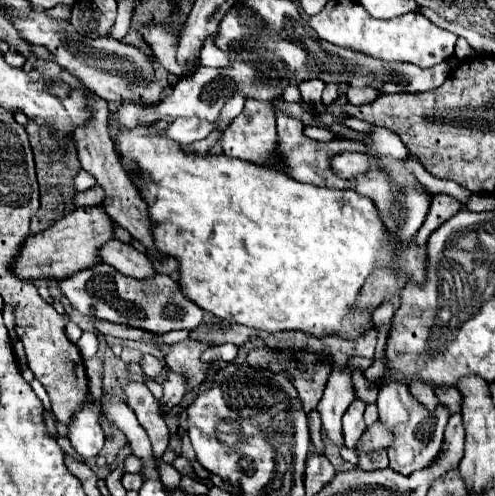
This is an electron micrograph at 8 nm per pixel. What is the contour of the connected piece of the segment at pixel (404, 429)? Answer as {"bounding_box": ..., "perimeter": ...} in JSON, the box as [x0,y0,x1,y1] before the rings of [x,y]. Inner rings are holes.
{"bounding_box":[377,385,449,475],"perimeter":[[[383,385],[377,397],[377,407],[379,407],[379,423],[387,425],[389,431],[393,431],[393,443],[387,449],[389,453],[389,467],[409,475],[415,469],[423,469],[429,467],[431,461],[435,461],[435,457],[441,451],[441,443],[443,443],[443,429],[447,425],[449,419],[449,411],[441,405],[437,406],[435,411],[429,411],[425,407],[421,407],[421,403],[409,393],[409,389],[405,385]]]}

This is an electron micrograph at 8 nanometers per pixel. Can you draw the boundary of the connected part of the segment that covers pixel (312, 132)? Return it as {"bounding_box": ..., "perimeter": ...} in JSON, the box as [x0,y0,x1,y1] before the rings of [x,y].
{"bounding_box":[303,125,339,141],"perimeter":[[[307,125],[303,131],[307,133],[307,137],[315,137],[317,141],[333,141],[333,139],[339,139],[339,135],[327,131],[327,129],[323,129],[323,127],[309,127],[309,125]]]}

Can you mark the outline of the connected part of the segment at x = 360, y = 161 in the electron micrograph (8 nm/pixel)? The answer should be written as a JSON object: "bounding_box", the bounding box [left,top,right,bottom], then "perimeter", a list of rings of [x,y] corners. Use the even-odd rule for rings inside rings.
{"bounding_box":[331,151,373,181],"perimeter":[[[343,151],[335,159],[331,159],[331,167],[335,169],[335,175],[347,181],[355,181],[357,175],[367,175],[373,169],[373,159],[363,153],[351,153]]]}

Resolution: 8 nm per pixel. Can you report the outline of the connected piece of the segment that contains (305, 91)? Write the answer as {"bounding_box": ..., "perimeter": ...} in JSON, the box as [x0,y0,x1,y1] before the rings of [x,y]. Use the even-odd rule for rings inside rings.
{"bounding_box":[299,79,325,103],"perimeter":[[[319,79],[303,81],[303,85],[299,85],[299,91],[301,91],[301,97],[305,103],[321,103],[323,89],[325,89],[325,83]]]}

